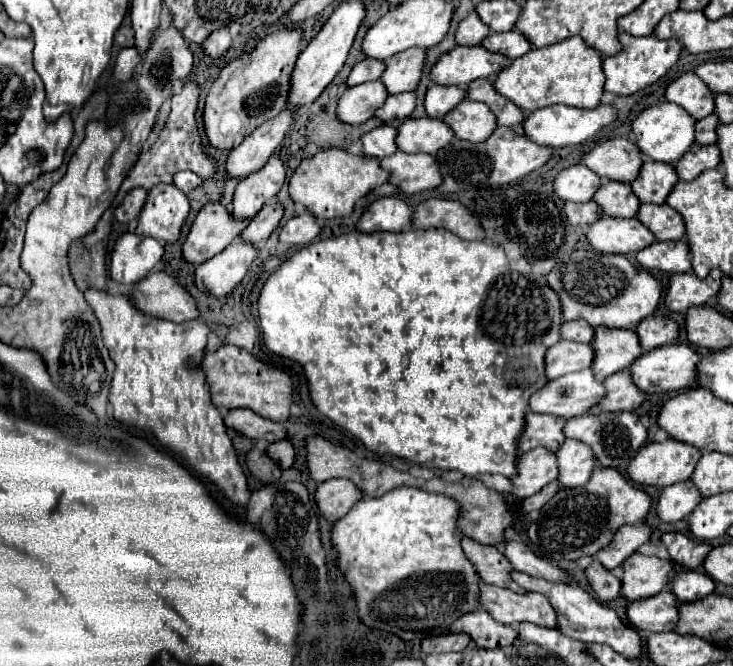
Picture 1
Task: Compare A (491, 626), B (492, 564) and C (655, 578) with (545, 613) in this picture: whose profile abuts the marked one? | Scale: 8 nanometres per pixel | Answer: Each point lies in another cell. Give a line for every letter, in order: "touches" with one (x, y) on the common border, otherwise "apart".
A: touches (497, 620)
B: touches (502, 586)
C: apart

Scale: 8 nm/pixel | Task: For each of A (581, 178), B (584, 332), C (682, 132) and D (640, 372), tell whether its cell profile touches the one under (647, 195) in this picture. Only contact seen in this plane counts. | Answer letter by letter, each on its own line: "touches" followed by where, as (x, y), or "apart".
A: apart
B: apart
C: touches (658, 161)
D: apart

